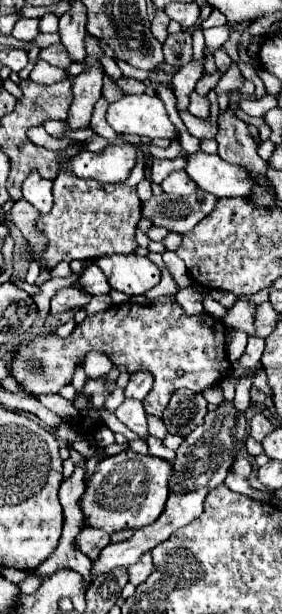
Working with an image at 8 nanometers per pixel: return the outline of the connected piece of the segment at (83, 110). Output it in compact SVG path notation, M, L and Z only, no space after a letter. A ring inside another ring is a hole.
M87 35L85 47L87 47L85 63L89 65L89 69L73 79L73 103L65 119L65 125L73 131L89 127L93 105L101 99L101 87L103 87L103 67L97 61L97 55L103 53L99 41Z

